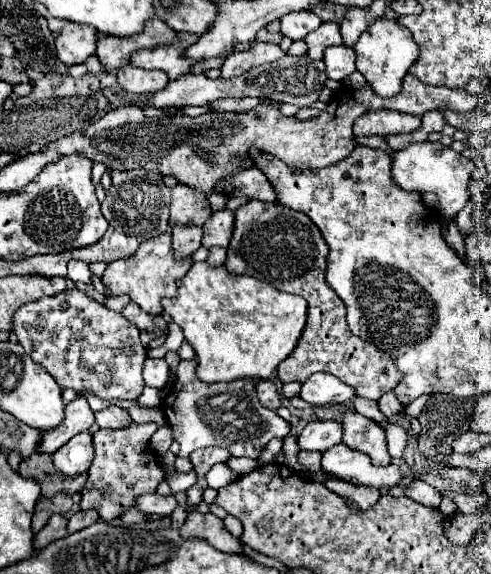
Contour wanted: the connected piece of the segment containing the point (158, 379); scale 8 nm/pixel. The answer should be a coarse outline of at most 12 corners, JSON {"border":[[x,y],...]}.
{"border":[[164,358],[144,362],[144,382],[164,388],[168,382],[168,364]]}

